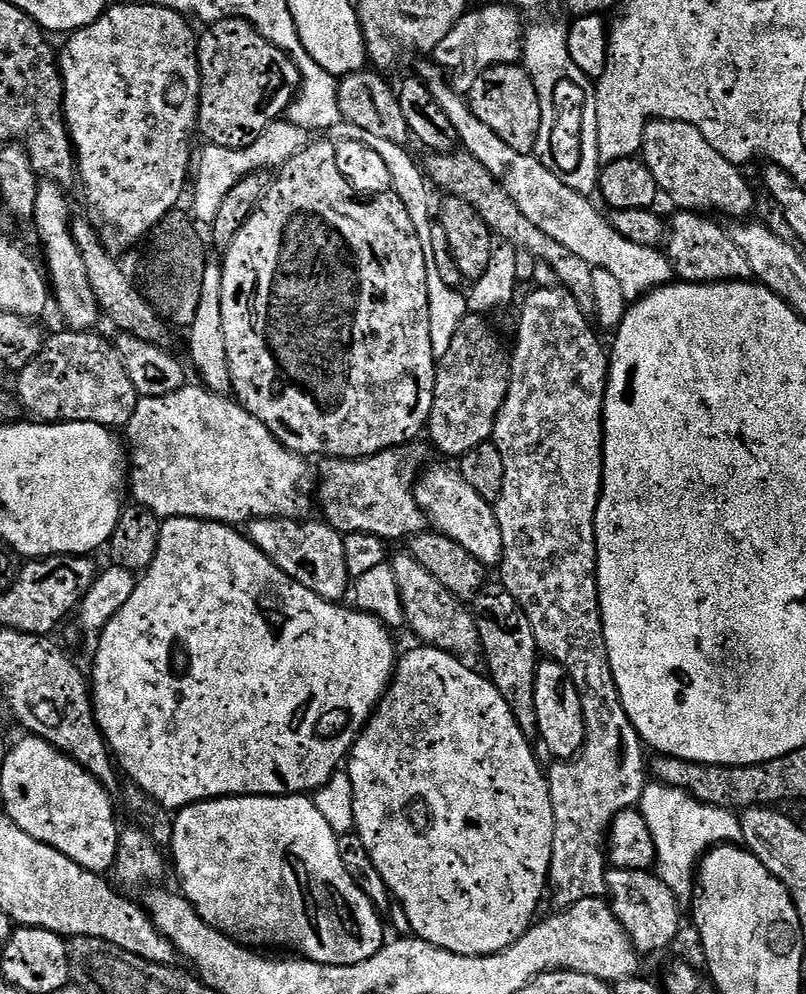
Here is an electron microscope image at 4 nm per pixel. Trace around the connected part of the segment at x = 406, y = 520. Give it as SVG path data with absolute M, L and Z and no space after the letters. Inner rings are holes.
M416 446L388 448L376 456L358 460L321 459L320 485L315 485L314 500L323 523L344 536L355 532L374 534L386 542L403 541L409 534L425 531L430 521L416 501L414 485L418 480L418 471L412 461L422 459L424 452L412 447Z

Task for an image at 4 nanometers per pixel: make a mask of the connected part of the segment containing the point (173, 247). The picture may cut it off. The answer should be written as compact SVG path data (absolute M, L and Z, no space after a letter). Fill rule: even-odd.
M180 210L173 211L151 237L146 295L157 312L172 326L187 326L194 322L194 314L198 314L198 298L202 298L202 278L210 263L210 256L204 253L204 240L196 233L197 225L189 220Z

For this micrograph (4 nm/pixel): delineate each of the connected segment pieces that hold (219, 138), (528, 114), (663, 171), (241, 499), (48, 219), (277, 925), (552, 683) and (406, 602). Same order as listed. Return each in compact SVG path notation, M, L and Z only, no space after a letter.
M231 16L229 20L219 20L213 24L207 25L199 33L198 43L196 46L196 61L200 64L200 119L198 121L199 135L205 136L205 141L214 146L222 146L223 148L244 148L247 144L252 144L266 130L266 126L270 126L273 120L279 120L288 111L288 107L292 105L296 99L297 92L300 91L300 71L298 66L292 59L282 50L278 50L278 46L274 46L266 38L262 38L262 34L250 22L239 20L237 16Z
M515 63L488 68L478 74L474 86L466 93L466 99L474 114L478 114L478 120L490 126L506 146L514 146L514 150L525 154L535 153L538 130L542 126L542 106L532 76L523 66Z
M649 120L644 128L644 146L642 149L644 165L654 174L654 182L661 193L669 196L677 205L677 209L701 214L717 214L736 216L732 218L748 218L752 207L756 204L756 196L748 185L737 165L731 164L706 138L702 138L702 130L693 124L681 120Z
M196 382L185 384L182 390L174 394L166 394L162 398L150 398L149 396L137 399L136 409L130 418L126 429L126 452L130 457L130 496L135 503L140 504L146 510L150 510L161 518L170 516L181 516L182 518L194 518L195 520L213 520L219 524L229 526L244 526L250 520L257 520L258 517L270 518L271 516L284 516L288 520L302 520L311 517L314 512L314 500L310 495L311 482L308 482L308 464L305 457L297 456L290 451L254 414L250 414L242 405L236 403L235 399L219 392L211 392L208 388Z
M41 179L38 186L38 199L34 201L34 214L31 223L36 223L36 236L44 247L46 276L50 281L50 292L54 304L60 307L69 329L87 332L95 329L96 323L102 320L102 313L90 286L90 278L86 274L86 262L82 262L82 250L78 250L78 242L74 242L72 221L74 213L68 205L69 193L53 180Z
M307 795L299 796L222 796L218 800L203 800L189 808L179 809L175 813L172 825L172 846L170 849L170 860L176 863L176 872L180 875L179 891L196 908L196 912L211 928L217 928L233 940L245 946L260 946L256 944L277 944L280 948L293 948L293 953L299 954L303 959L313 960L319 964L330 966L354 966L358 962L366 962L366 958L374 958L378 950L386 943L386 924L381 913L362 894L362 890L350 878L346 866L342 866L342 858L338 855L338 837L334 830L322 818L318 806Z
M541 659L534 678L534 710L538 714L538 740L548 747L556 760L575 760L586 742L586 718L582 714L582 698L574 678L557 660Z
M401 550L390 560L394 570L394 579L398 582L398 594L402 598L404 624L417 636L421 645L449 652L452 656L468 658L471 652L480 652L480 635L476 617L455 596L422 567L422 562L413 558L411 552Z

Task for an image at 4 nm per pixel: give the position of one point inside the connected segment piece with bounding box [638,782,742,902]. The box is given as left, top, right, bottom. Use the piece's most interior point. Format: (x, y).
(684, 830)

